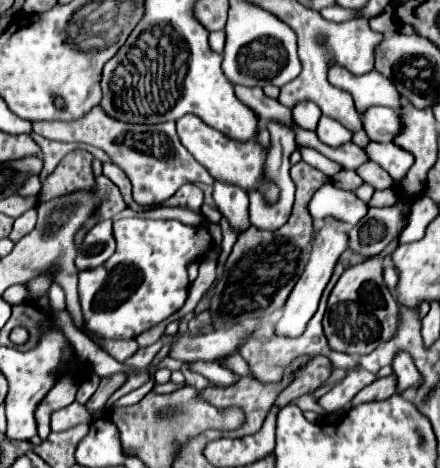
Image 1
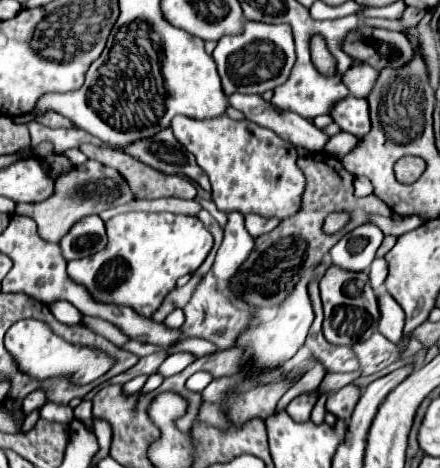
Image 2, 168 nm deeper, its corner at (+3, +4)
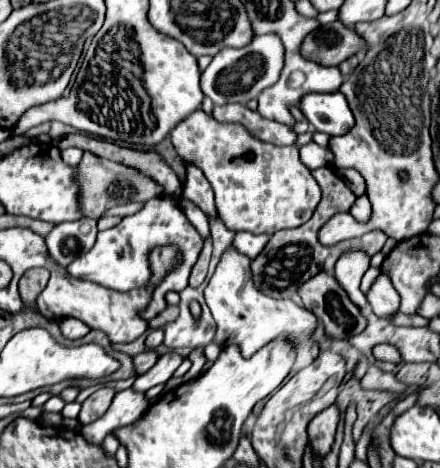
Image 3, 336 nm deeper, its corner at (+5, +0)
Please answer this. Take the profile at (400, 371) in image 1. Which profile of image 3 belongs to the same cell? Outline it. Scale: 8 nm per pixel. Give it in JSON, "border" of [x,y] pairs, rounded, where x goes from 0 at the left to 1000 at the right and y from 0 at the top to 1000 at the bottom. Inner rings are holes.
{"border":[[[866,577],[866,585],[857,590],[857,598],[848,603],[848,611],[834,624],[834,641],[848,658],[848,667],[866,679],[884,679],[889,671],[898,671],[907,662],[907,628],[893,615],[880,581]]]}

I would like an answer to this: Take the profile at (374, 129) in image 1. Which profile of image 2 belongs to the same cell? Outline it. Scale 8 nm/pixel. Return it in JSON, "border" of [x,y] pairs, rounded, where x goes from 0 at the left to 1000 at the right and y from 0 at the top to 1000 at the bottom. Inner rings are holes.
{"border":[[[789,205],[784,214],[761,222],[752,248],[775,269],[780,282],[798,282],[816,295],[839,286],[843,256],[839,256],[839,218],[830,209]]]}

